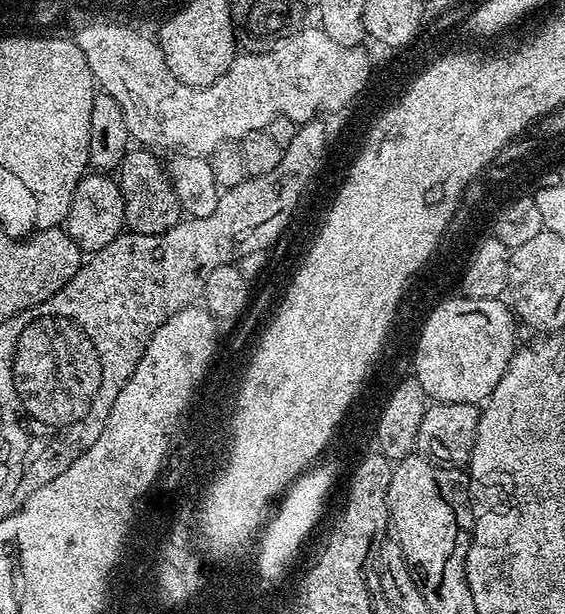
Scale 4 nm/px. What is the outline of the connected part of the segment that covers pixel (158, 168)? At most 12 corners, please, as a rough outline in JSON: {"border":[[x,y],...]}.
{"border":[[131,149],[117,168],[132,235],[181,222],[165,163]]}

